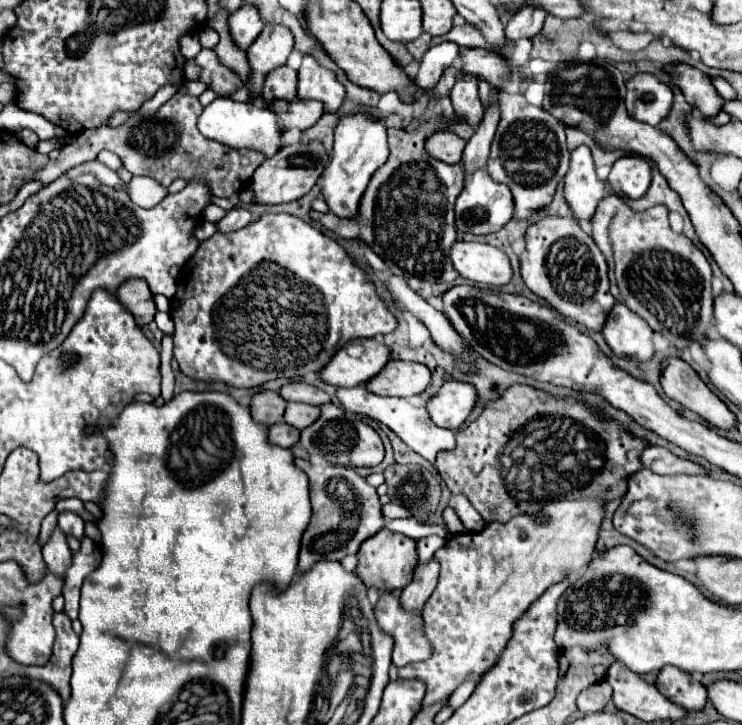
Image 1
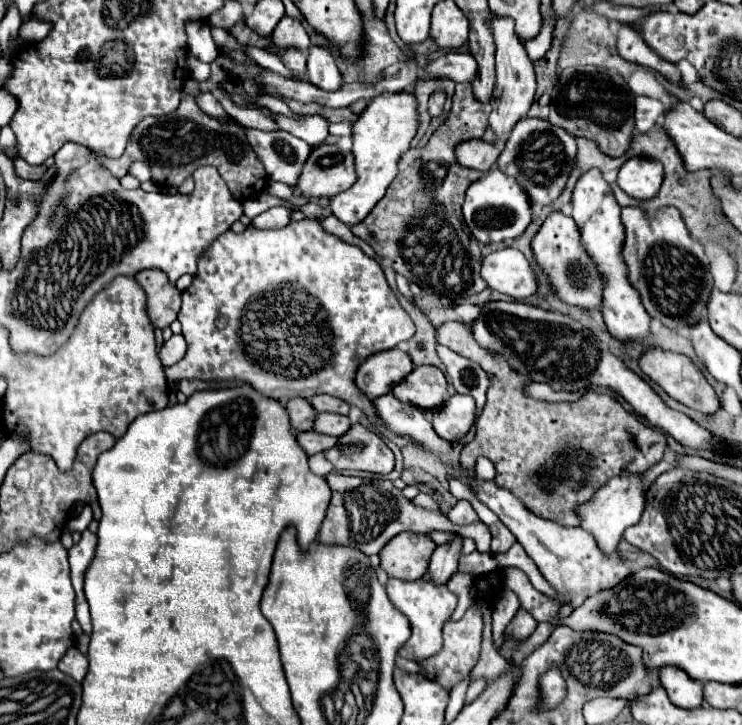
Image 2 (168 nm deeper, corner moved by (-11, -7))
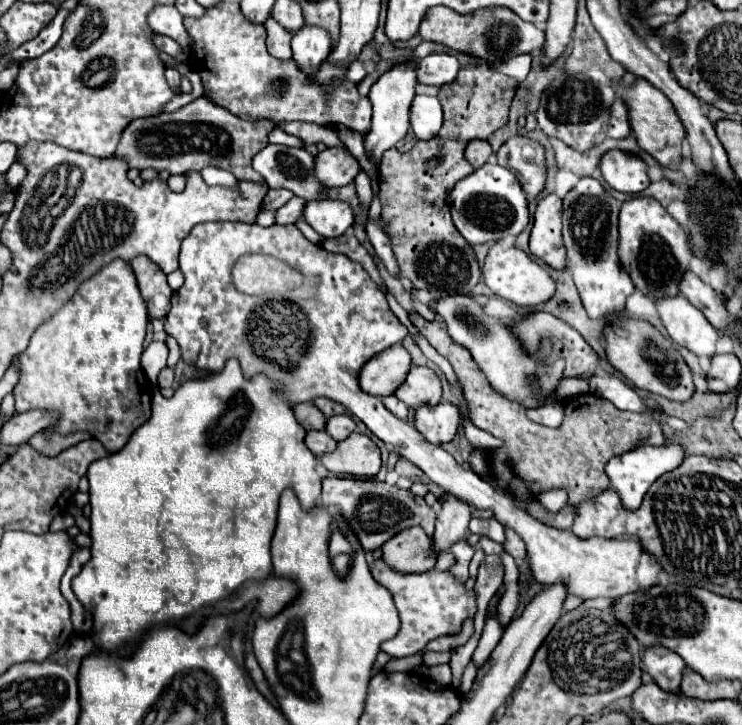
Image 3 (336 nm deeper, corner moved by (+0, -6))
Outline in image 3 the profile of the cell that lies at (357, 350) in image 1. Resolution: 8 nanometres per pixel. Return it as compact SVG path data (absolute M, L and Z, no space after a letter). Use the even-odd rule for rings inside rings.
M392 345L384 349L360 369L358 381L362 391L374 397L394 395L396 387L400 387L400 383L406 379L410 363L410 355L402 345Z

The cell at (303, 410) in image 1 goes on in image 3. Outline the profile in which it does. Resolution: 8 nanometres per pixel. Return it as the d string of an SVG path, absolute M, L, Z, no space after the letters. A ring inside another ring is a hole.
M336 415L336 417L326 419L326 429L324 431L328 435L332 435L332 439L342 441L354 431L354 427L356 427L356 423L354 423L354 419L350 415Z

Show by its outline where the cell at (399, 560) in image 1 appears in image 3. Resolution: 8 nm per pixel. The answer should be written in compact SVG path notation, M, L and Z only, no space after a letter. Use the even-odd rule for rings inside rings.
M412 527L408 531L396 533L382 547L382 561L398 573L424 573L436 563L436 553L432 551L432 539Z

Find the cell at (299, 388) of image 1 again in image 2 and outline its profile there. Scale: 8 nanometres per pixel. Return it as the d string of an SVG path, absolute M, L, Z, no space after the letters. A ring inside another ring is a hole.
M319 394L315 398L311 398L313 408L321 414L321 412L335 412L335 414L347 414L349 412L349 404L335 398L335 396L327 396L327 394Z

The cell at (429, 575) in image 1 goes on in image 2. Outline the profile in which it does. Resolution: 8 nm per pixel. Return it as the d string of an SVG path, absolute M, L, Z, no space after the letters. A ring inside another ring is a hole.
M455 536L451 542L435 548L431 556L431 564L429 564L431 580L435 584L447 584L447 580L451 578L451 572L457 572L457 560L461 554L461 546L463 546L461 538Z

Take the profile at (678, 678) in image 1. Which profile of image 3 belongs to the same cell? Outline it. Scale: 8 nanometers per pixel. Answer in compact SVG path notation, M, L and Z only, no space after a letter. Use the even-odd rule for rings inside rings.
M652 647L644 651L642 661L648 675L658 683L660 689L668 693L680 693L682 673L686 669L686 663L680 659L680 655L668 651L666 647Z

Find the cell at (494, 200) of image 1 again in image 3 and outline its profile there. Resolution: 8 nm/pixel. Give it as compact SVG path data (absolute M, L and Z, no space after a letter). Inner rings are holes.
M490 163L456 183L450 193L450 211L456 229L470 245L518 235L528 225L528 201L518 179L508 169Z

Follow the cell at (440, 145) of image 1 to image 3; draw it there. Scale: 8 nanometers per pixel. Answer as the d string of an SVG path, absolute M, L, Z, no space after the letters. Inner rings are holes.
M472 139L472 141L466 145L466 151L464 151L468 163L470 163L474 169L480 169L480 167L488 161L490 153L492 153L490 143L488 143L488 141L482 141L482 139Z

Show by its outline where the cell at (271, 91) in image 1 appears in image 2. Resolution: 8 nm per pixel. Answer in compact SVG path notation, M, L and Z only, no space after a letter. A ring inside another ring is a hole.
M287 48L281 52L281 62L293 70L293 74L303 74L305 72L305 64L307 64L307 56L305 52L297 50L297 48Z

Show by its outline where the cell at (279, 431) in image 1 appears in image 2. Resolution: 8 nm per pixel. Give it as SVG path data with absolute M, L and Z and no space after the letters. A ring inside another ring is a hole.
M311 430L311 432L297 434L297 442L303 446L307 454L317 454L317 452L325 452L327 448L333 448L337 444L337 438Z

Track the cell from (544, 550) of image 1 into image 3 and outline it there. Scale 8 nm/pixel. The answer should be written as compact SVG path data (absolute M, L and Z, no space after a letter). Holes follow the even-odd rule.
M642 445L638 449L632 449L624 455L618 455L618 457L612 457L606 465L606 475L610 479L610 485L616 489L620 501L622 501L622 507L626 511L636 511L642 503L642 497L646 495L648 487L666 471L672 471L674 467L678 467L684 459L684 451L682 447L678 445L660 445L660 447L652 447L652 445Z

